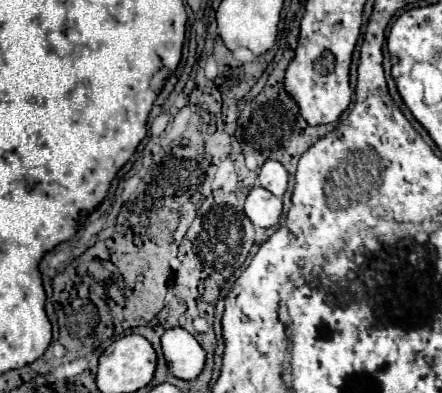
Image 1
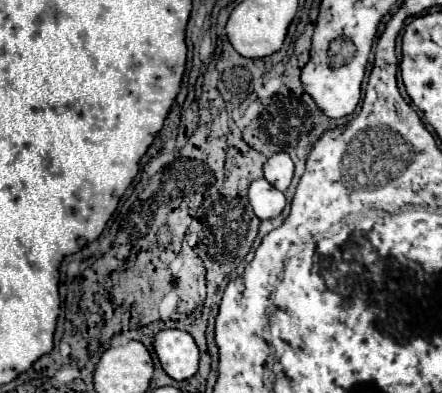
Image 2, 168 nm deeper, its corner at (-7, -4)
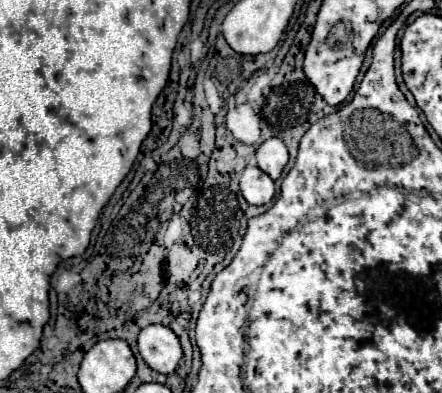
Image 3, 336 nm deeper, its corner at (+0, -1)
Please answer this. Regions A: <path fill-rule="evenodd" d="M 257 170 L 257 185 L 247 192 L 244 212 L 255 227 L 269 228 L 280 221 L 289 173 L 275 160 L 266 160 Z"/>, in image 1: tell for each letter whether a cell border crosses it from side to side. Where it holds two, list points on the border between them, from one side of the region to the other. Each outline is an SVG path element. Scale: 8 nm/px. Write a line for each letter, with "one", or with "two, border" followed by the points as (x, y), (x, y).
A: two, border (257, 185), (263, 186), (281, 198)

